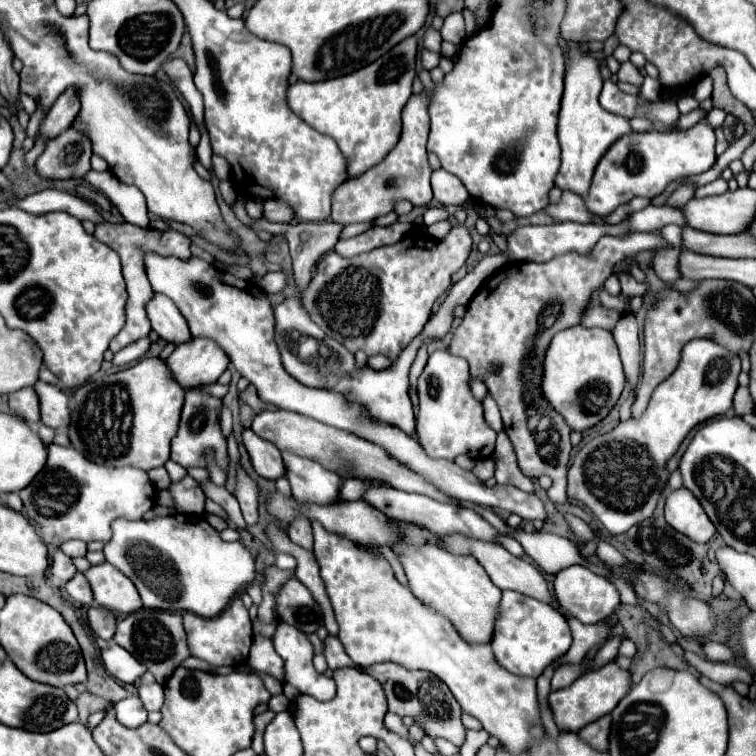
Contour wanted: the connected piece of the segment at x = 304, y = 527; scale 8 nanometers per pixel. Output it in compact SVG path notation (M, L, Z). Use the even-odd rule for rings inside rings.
M296 520L296 524L288 526L288 536L294 544L298 544L304 550L312 550L312 526L308 524L308 520Z

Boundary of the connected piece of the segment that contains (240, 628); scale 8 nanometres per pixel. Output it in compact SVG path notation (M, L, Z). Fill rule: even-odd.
M236 596L232 602L214 618L200 618L192 612L184 612L184 628L188 634L188 646L192 656L204 658L212 666L232 666L246 660L252 644L252 622L248 616L248 608ZM246 650L246 656L244 656Z

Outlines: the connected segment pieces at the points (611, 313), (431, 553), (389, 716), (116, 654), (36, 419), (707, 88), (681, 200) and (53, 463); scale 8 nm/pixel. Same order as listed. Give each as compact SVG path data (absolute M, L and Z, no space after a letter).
M588 306L582 318L582 326L600 326L612 330L620 316L622 314L618 314L616 310L608 310L604 306Z
M392 548L404 566L408 586L414 596L444 616L468 644L490 644L496 616L500 610L502 590L496 588L490 576L472 560L472 556L452 556L440 548Z
M388 711L384 717L384 726L386 726L390 732L400 734L402 738L410 738L410 736L408 736L408 728L402 724L402 718L390 711Z
M112 644L108 650L102 650L104 668L108 674L118 678L120 682L136 682L144 672L144 664L140 664L130 652L120 648L118 644Z
M22 388L10 394L10 410L20 414L28 424L40 424L40 400L34 388Z
M704 76L698 80L698 84L694 87L694 97L699 101L702 102L705 99L711 97L713 90L713 81L710 76Z
M684 184L684 186L680 186L680 188L670 196L668 204L670 204L670 206L684 206L692 196L694 196L694 186Z
M58 444L48 446L48 462L36 474L36 478L22 488L20 498L24 502L24 514L40 528L52 530L60 540L110 540L110 524L116 516L128 520L140 520L156 504L156 488L146 470L124 466L108 468L92 464L74 448Z

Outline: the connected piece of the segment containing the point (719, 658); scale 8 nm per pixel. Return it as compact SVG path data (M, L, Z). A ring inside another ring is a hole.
M718 642L704 644L704 654L716 662L732 662L734 660L734 650L730 650L728 646L718 644Z

